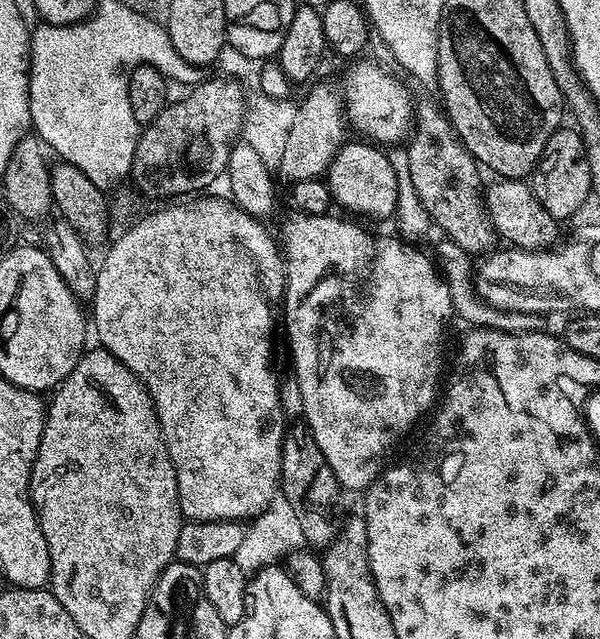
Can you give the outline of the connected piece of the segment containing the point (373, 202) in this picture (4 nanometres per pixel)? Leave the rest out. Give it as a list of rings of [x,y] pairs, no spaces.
[[[346,141],[341,147],[341,151],[333,158],[333,163],[329,165],[327,171],[327,181],[329,190],[333,193],[333,201],[345,210],[354,210],[357,214],[370,214],[373,218],[392,219],[397,213],[397,177],[395,168],[391,168],[391,160],[388,153],[383,149],[376,150],[376,145],[368,141],[361,142]]]

